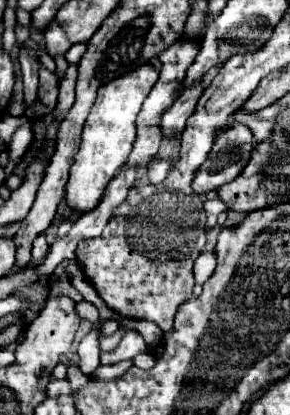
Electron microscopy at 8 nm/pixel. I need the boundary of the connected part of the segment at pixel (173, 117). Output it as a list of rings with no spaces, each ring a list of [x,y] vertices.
[[[198,81],[198,85],[194,85],[194,89],[186,89],[186,93],[182,93],[164,113],[162,113],[162,139],[174,139],[178,137],[178,133],[182,133],[184,125],[186,125],[186,117],[190,117],[190,113],[194,111],[194,101],[198,101],[198,93],[202,93],[204,85],[202,81]]]

